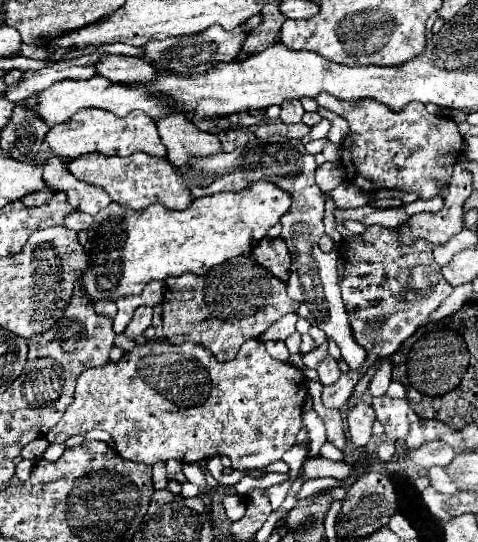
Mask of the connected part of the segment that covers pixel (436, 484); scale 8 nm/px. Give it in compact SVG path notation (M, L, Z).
M430 467L428 469L428 479L430 479L430 485L440 491L440 493L448 493L448 495L454 495L458 493L460 489L456 487L456 483L450 479L450 475L442 469L442 467Z

